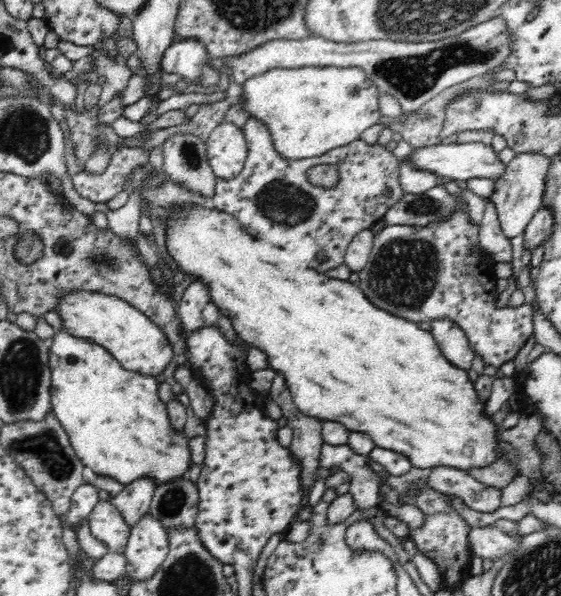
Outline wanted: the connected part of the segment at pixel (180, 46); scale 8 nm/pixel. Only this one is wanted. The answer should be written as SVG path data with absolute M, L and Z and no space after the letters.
M192 38L172 43L159 60L159 70L164 74L181 74L186 80L196 80L201 76L204 84L215 84L218 75L208 69L206 62L207 50L199 41Z

